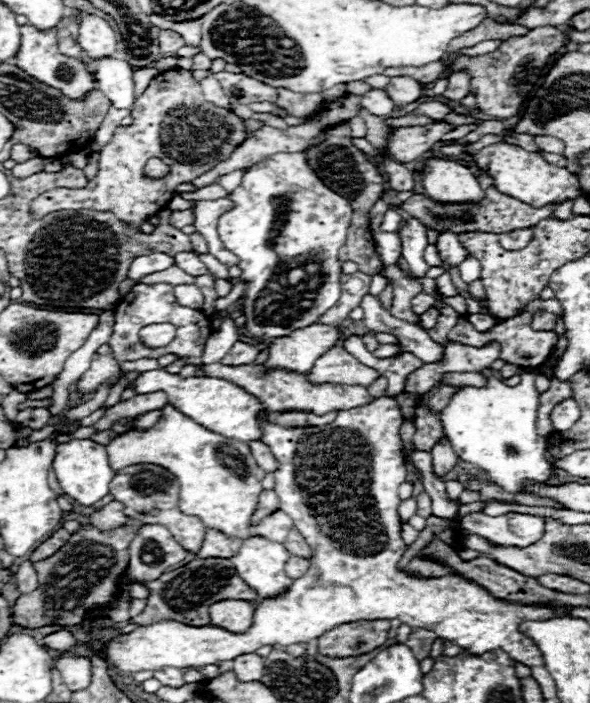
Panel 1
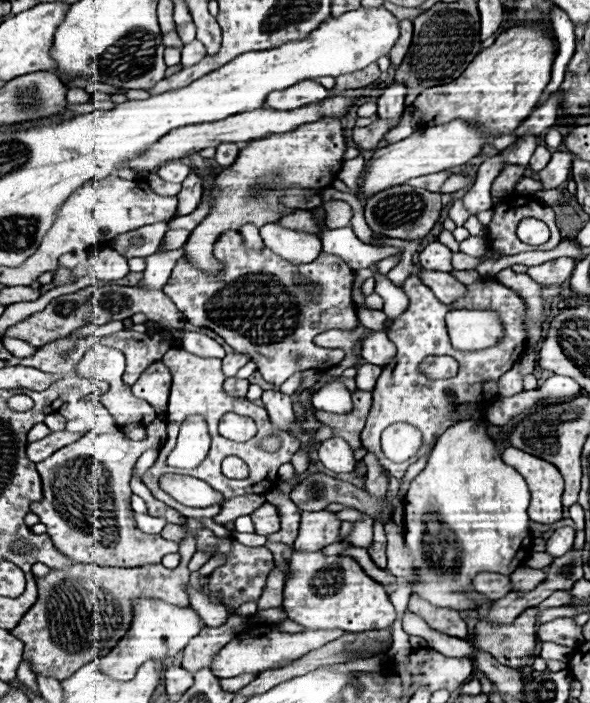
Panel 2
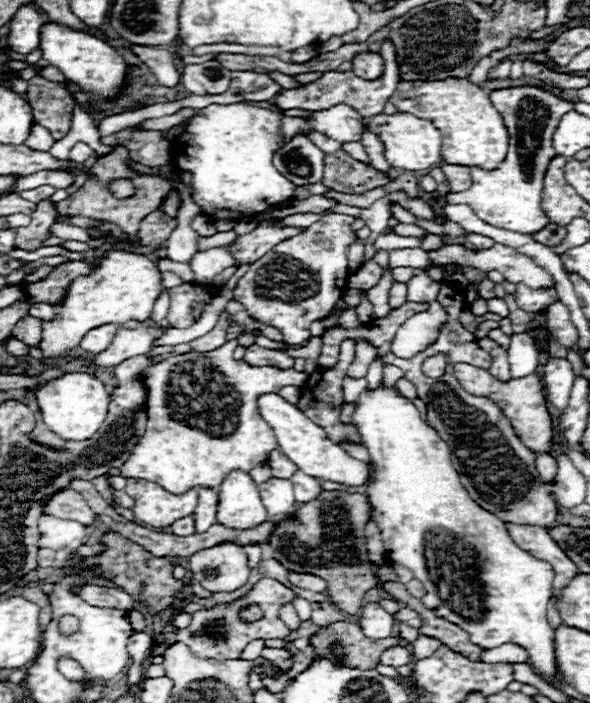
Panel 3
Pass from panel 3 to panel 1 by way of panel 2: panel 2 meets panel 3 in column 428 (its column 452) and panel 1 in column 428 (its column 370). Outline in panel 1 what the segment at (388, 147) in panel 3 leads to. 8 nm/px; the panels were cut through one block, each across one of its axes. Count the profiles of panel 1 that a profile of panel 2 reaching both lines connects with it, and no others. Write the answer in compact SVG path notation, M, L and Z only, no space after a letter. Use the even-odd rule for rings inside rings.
M426 158L422 168L422 186L426 194L436 202L480 202L484 190L470 168L446 160L446 158Z

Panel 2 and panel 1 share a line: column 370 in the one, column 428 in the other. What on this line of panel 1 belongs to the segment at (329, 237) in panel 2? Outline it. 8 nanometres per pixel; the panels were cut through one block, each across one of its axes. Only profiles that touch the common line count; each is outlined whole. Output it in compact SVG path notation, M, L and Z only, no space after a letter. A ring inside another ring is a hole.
M428 244L428 246L426 246L426 250L424 250L424 260L426 260L428 266L444 266L444 268L450 268L450 266L442 264L442 260L438 258L438 250L436 250L434 244Z

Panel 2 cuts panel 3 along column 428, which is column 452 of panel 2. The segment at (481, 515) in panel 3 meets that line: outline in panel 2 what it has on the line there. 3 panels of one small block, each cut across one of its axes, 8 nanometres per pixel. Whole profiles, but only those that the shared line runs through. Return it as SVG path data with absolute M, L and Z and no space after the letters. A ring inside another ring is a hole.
M464 420L448 428L438 438L424 470L412 480L404 502L404 538L418 580L410 582L412 594L438 608L454 608L458 612L478 608L466 596L466 590L474 590L472 580L476 574L512 574L530 554L528 504L530 492L524 478L502 462L484 424Z

